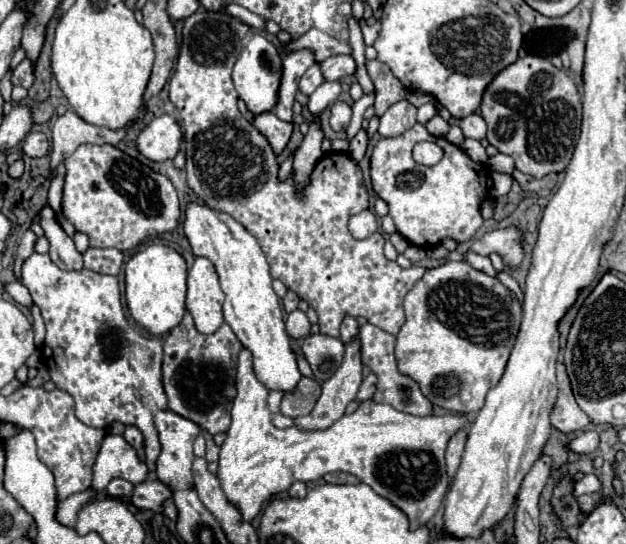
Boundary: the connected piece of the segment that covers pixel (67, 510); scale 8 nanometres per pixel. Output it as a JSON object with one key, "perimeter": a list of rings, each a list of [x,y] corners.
{"perimeter":[[[90,488],[90,490],[86,490],[86,492],[72,494],[72,496],[68,496],[64,502],[60,502],[60,504],[58,504],[58,514],[56,514],[58,522],[74,528],[74,524],[76,524],[76,510],[80,510],[80,506],[84,506],[86,502],[90,502],[90,500],[94,498],[94,494],[96,494],[96,492]]]}

